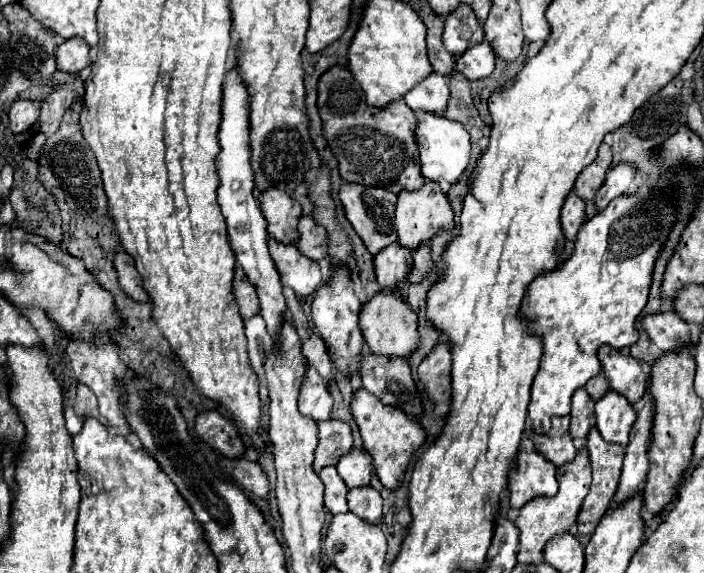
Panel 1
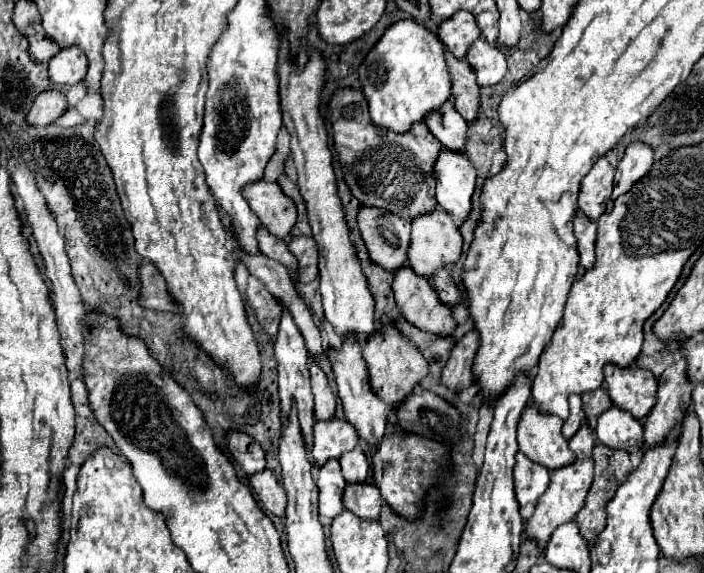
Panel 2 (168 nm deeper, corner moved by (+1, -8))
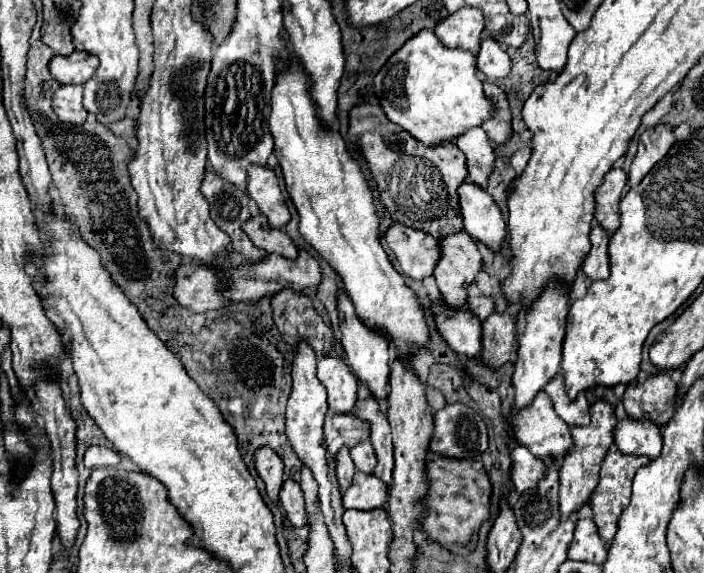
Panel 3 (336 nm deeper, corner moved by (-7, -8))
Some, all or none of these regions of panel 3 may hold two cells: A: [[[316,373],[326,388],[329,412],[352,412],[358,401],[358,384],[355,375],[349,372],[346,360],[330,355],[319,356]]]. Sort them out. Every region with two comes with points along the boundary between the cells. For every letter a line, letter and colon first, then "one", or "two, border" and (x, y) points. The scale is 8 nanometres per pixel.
A: one

